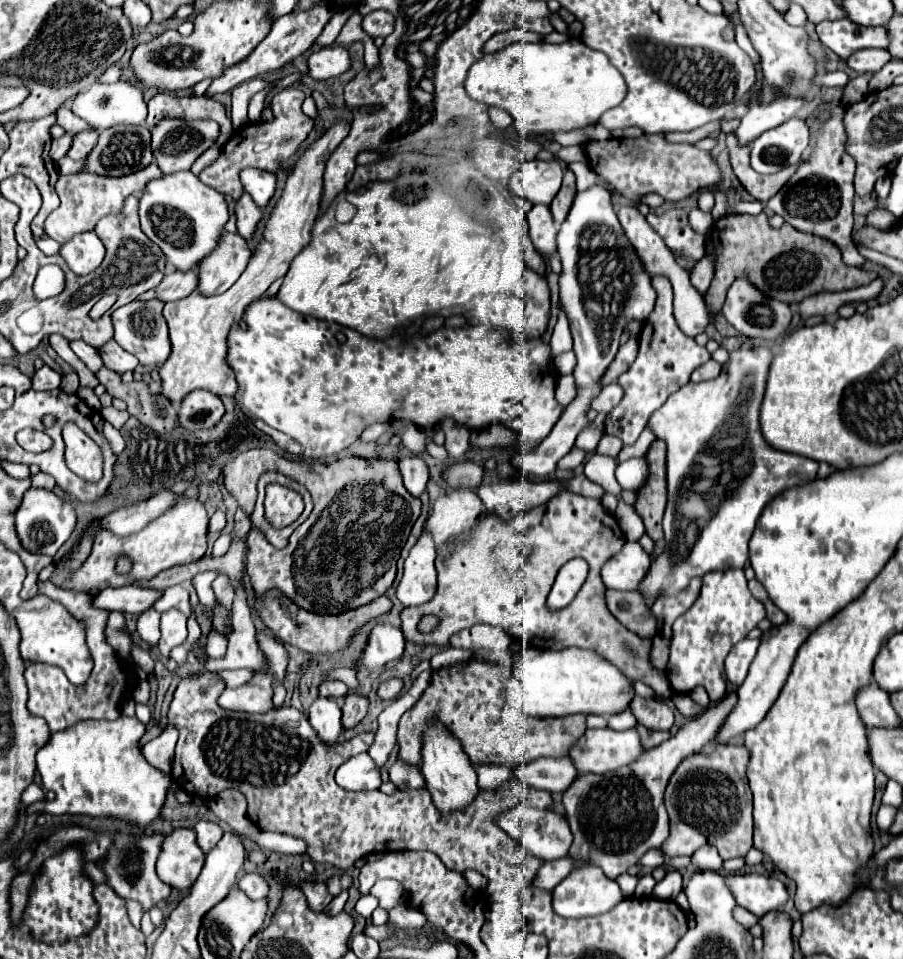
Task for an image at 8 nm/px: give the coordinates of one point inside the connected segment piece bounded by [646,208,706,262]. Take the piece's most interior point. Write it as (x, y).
(673, 226)

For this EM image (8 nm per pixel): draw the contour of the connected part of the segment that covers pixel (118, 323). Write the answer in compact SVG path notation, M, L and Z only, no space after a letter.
M134 300L118 310L112 312L112 320L114 320L114 340L128 350L130 354L134 354L140 364L148 366L148 364L164 364L170 356L170 338L168 338L168 326L166 320L162 316L162 308L164 302L160 300L150 300L150 302L140 302Z

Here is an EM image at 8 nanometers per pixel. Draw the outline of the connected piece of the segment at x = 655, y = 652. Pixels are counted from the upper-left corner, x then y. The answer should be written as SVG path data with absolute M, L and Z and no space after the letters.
M656 634L654 636L654 646L652 646L652 664L658 670L664 670L666 662L668 662L668 656L670 656L670 638Z

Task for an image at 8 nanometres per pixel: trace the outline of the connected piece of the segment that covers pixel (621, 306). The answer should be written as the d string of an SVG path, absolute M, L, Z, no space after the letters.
M594 186L586 192L576 194L572 210L558 232L558 256L562 260L562 274L558 280L560 306L568 316L574 336L574 352L578 356L578 364L574 368L578 394L566 406L552 432L532 454L518 452L514 456L514 462L534 476L552 474L556 470L556 462L572 450L576 436L592 426L586 414L590 410L590 402L602 390L602 376L618 352L620 336L626 330L626 324L632 320L646 322L656 302L652 278L646 272L636 250L630 248L618 216L612 210L610 194L602 186Z

